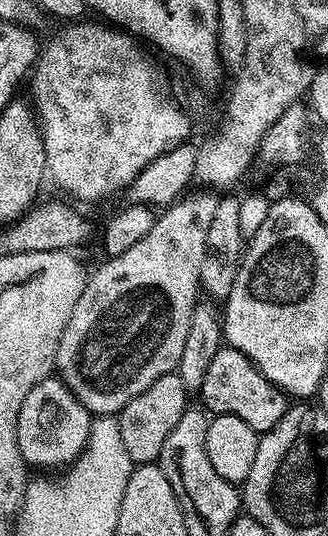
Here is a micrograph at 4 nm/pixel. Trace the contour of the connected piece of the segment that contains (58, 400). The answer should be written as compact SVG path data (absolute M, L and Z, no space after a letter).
M49 377L32 380L20 395L18 404L18 444L27 468L43 467L46 470L43 472L50 473L53 467L65 469L75 463L90 436L90 411L70 403L68 396Z

